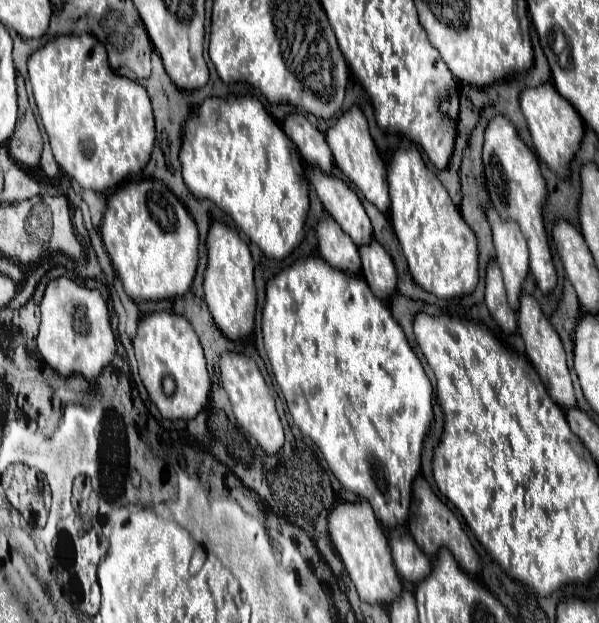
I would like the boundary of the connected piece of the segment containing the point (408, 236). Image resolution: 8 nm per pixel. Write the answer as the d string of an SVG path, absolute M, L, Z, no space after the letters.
M400 149L394 153L388 185L392 203L390 221L414 281L436 297L450 299L470 295L478 283L478 247L474 231L450 201L440 179L426 169L426 163L416 149Z

